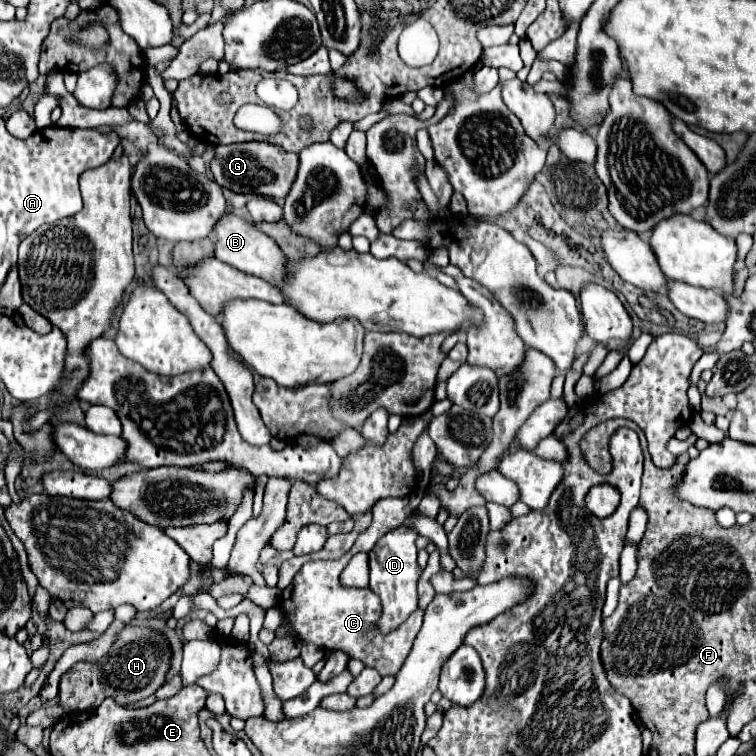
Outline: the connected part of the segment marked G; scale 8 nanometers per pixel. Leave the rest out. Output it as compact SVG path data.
M265 141L217 145L215 159L211 161L211 173L215 183L235 193L255 193L273 199L285 199L299 167L299 157L295 153L283 151L279 145Z

